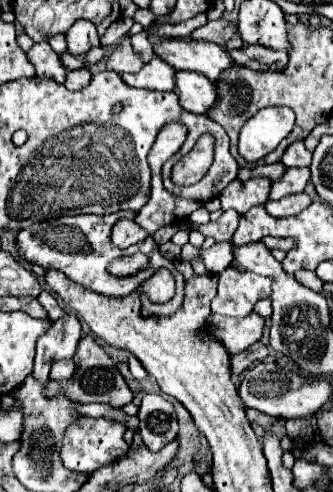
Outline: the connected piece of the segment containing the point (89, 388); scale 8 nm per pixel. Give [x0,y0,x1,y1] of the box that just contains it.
[46,338,132,408]

